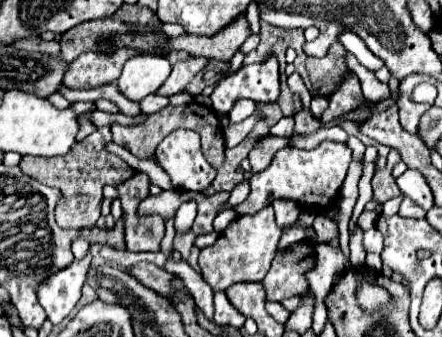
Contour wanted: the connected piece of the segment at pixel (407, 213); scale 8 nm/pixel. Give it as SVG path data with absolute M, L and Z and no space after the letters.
M403 199L403 203L401 203L401 209L399 209L399 215L403 215L403 217L415 217L415 219L419 219L419 217L425 217L425 211L417 205L417 203L413 203L411 199Z

